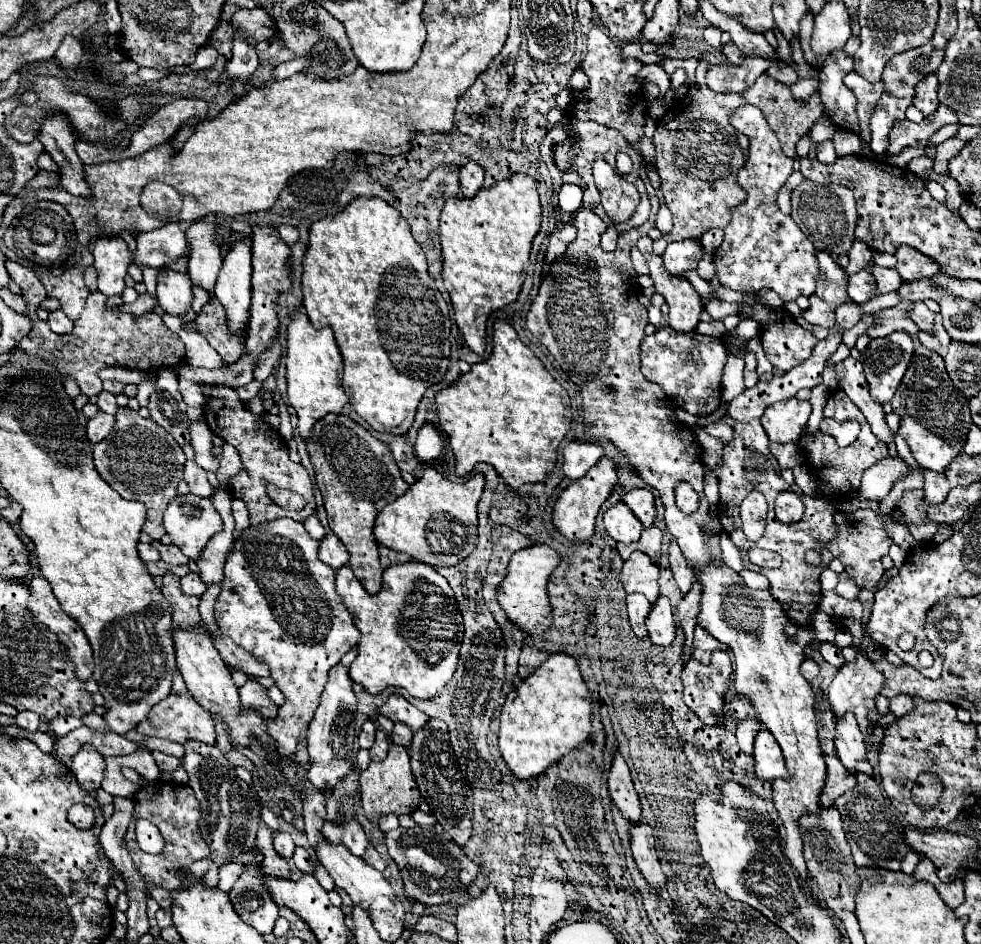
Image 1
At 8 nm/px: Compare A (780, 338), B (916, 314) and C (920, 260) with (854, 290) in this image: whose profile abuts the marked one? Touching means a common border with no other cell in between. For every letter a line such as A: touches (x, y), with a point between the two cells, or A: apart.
A: apart
B: apart
C: apart

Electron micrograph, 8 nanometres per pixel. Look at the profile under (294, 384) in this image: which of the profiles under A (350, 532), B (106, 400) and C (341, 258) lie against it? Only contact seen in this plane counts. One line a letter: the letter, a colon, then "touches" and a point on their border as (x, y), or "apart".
A: touches (323, 418)
B: apart
C: touches (339, 351)

